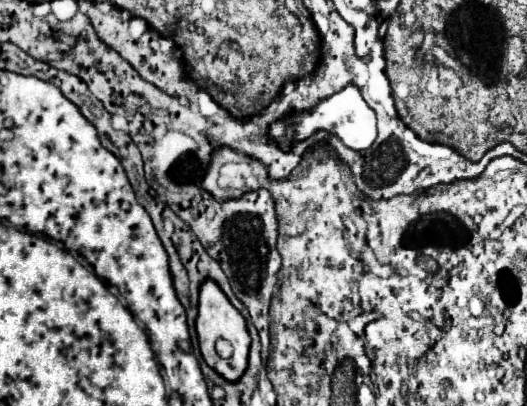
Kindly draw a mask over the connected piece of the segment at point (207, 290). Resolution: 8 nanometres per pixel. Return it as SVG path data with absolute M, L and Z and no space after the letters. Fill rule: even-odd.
M206 280L200 286L200 304L198 304L198 318L196 318L196 332L198 332L198 342L200 342L200 352L202 358L210 368L214 368L218 374L224 378L230 378L232 382L242 376L242 370L246 370L248 364L248 348L250 348L250 336L246 330L246 322L242 314L230 304L226 294L220 290L220 286L214 280ZM218 338L224 338L232 344L232 354L230 358L218 356L214 344Z

